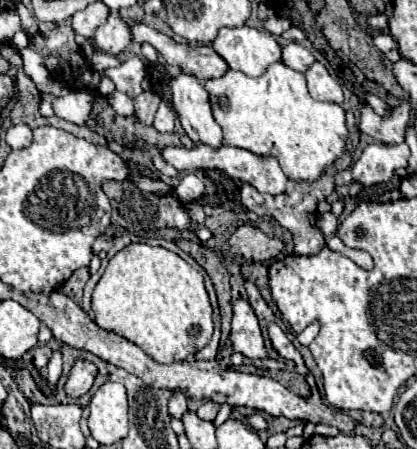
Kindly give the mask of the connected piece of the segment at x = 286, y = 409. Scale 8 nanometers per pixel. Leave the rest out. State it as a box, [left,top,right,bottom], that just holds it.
[20,291,354,433]

